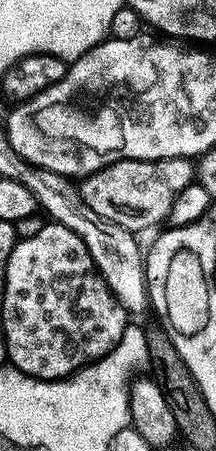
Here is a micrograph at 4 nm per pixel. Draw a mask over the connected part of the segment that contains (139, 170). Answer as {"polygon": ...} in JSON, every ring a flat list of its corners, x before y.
{"polygon":[[187,157,161,161,116,161,83,178,78,188,86,204,92,211,98,211,102,219,140,235,143,229,163,226,168,221,178,195,194,184,197,177,197,166]]}

